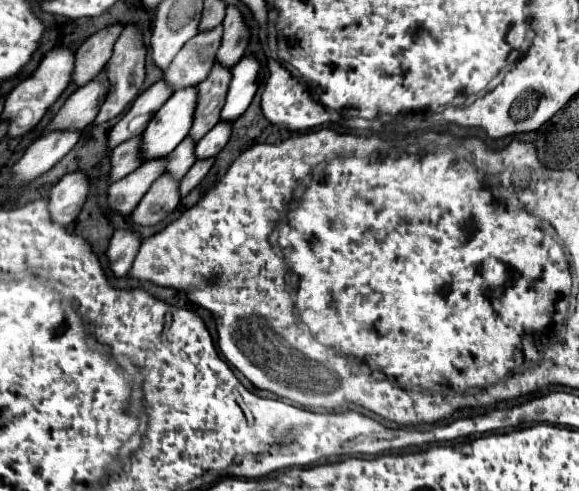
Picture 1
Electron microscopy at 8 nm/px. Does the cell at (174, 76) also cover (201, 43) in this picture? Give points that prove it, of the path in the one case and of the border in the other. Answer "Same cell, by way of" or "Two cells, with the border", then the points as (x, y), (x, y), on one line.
Same cell, by way of (183, 59)

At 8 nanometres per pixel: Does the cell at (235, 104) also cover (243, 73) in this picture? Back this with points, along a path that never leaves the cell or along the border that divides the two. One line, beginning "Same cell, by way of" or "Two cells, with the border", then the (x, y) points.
Same cell, by way of (237, 89)

